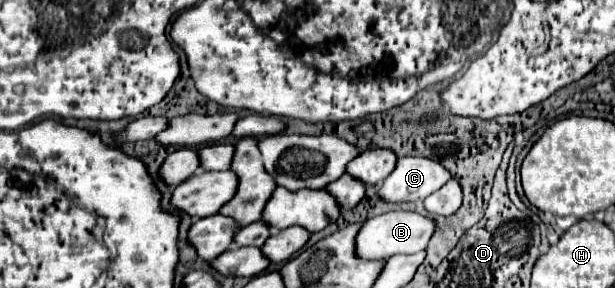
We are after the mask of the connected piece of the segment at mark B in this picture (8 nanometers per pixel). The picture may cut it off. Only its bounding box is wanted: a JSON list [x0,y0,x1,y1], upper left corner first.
[356,211,434,261]

